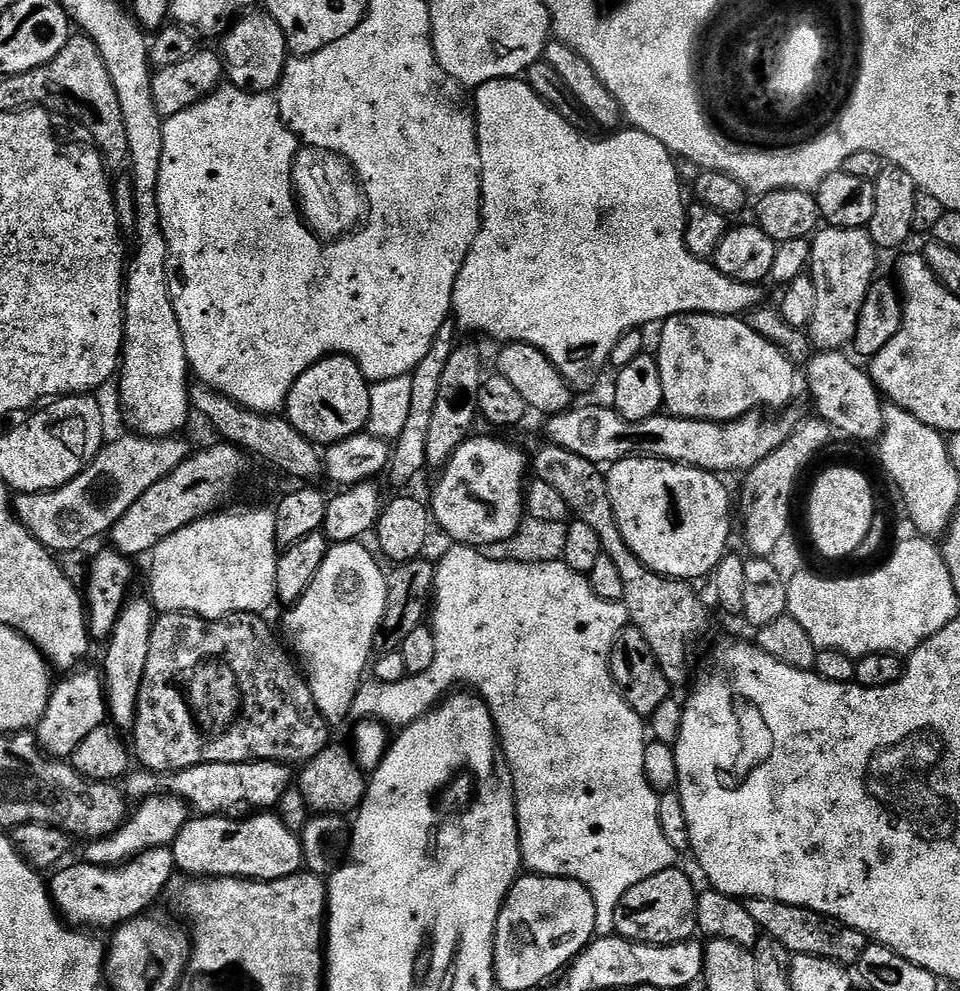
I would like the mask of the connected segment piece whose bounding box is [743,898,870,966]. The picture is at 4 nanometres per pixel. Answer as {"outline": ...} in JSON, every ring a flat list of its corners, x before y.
{"outline":[[766,898,745,899,746,910,750,910,750,918,758,922,763,935,774,938,786,946,786,950,797,956,817,956,832,960,845,966,859,965,862,954,866,954,869,938,862,930,854,930,832,916,823,916,809,908,790,906,786,902,767,900]]}

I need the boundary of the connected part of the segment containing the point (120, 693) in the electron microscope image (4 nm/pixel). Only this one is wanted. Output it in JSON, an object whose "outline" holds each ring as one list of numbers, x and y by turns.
{"outline":[[144,594,135,596,124,601,124,608,118,614,114,630,106,641,108,649,104,652,104,668,102,667,108,715,111,723,124,734,131,733,136,726,138,698,142,690,142,678,146,674,146,658,150,658,150,634,154,623,151,599]]}

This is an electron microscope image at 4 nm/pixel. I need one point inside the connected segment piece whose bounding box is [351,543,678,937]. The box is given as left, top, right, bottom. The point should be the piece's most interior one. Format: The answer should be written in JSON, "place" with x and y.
{"place":[533,641]}

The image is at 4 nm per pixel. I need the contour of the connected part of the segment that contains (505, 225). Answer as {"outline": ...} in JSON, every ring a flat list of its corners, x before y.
{"outline":[[520,78,491,80,481,84,474,92,474,115,476,118,476,137,480,147,480,198,482,215,480,229,474,238,472,248,462,262,462,270,454,282,452,291,451,315,461,329,469,328,472,332,481,332,492,340,500,340,504,344,529,344,540,348,550,362,562,373,573,389,588,388,596,380,596,375,603,370,612,359,614,346,618,346,618,338,627,332,643,329,643,324,659,325,672,316,687,316,689,312,701,312,707,316,721,318,740,318,752,311,761,303,761,289,755,284,743,284,726,278,716,269,715,264,699,260,684,241,684,222,686,219,686,203,680,193,680,172,676,169,673,153,668,151,658,138,650,138,650,134,635,130,616,130,605,140,591,140,583,136,569,121,564,120,542,100,530,86]]}

